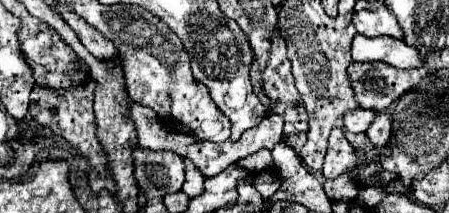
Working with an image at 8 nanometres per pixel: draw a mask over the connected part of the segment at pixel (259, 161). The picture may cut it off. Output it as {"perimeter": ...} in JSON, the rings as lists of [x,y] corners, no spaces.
{"perimeter":[[[260,149],[254,155],[248,155],[244,159],[240,159],[240,165],[246,167],[248,171],[266,171],[266,169],[274,169],[272,157],[268,149]]]}

